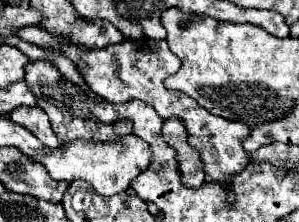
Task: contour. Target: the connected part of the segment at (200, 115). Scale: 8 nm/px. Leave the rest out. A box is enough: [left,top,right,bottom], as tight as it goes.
[17,27,249,187]

